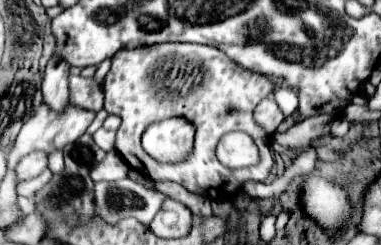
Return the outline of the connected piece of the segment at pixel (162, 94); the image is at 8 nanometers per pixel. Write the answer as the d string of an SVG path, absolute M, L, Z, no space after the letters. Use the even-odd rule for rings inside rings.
M155 44L155 46L141 46L141 48L129 48L129 50L119 50L113 56L113 64L109 74L103 80L103 92L105 92L105 110L111 114L117 114L121 118L121 126L117 130L117 152L125 158L125 162L135 168L141 170L145 166L145 174L153 180L171 180L177 182L181 186L185 186L189 192L193 194L205 194L209 188L219 188L231 174L229 168L225 168L223 164L219 164L217 156L215 156L215 146L219 142L219 138L225 132L247 132L253 142L257 144L259 152L261 152L261 160L251 166L247 170L247 180L257 180L257 182L265 182L267 176L271 174L273 168L273 154L269 148L269 134L265 132L265 128L261 124L255 122L253 118L253 108L267 96L273 94L273 86L271 82L251 70L245 70L243 66L235 64L233 60L227 58L227 54L223 54L221 50L213 48L213 46L201 46L201 44ZM167 116L183 116L187 118L197 130L195 130L195 142L193 142L193 150L189 154L189 158L175 162L175 164L161 164L155 158L149 158L149 154L145 154L145 150L141 148L141 134L147 128L147 124L167 118Z

